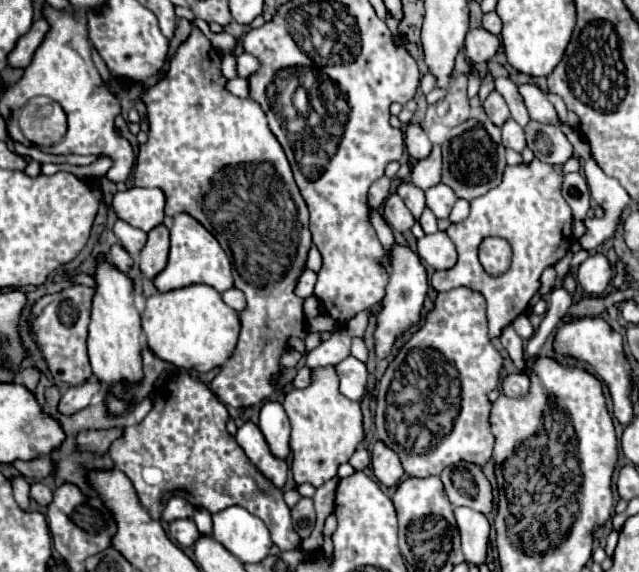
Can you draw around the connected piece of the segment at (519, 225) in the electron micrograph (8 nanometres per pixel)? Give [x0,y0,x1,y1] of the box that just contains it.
[429,159,573,337]

